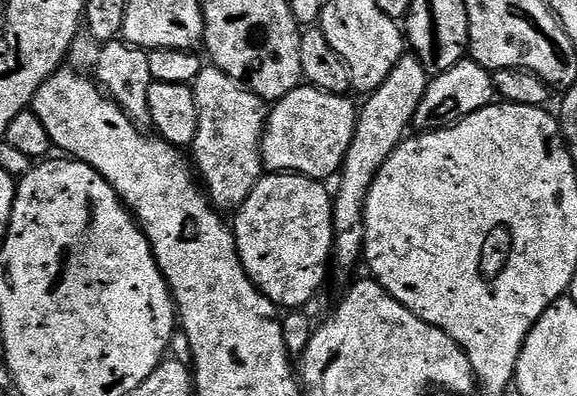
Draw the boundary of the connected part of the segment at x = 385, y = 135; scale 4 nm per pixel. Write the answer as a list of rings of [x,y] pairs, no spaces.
[[[410,52],[404,53],[403,58],[397,60],[393,72],[389,72],[385,84],[366,95],[364,102],[367,103],[358,107],[353,140],[349,144],[349,152],[345,152],[343,169],[337,175],[339,191],[334,191],[331,207],[335,233],[333,266],[343,274],[349,273],[355,265],[360,265],[365,240],[363,209],[369,188],[377,172],[381,172],[381,164],[385,164],[385,160],[389,160],[392,152],[408,137],[417,108],[421,108],[421,96],[425,96],[428,81],[429,75],[421,60]]]

